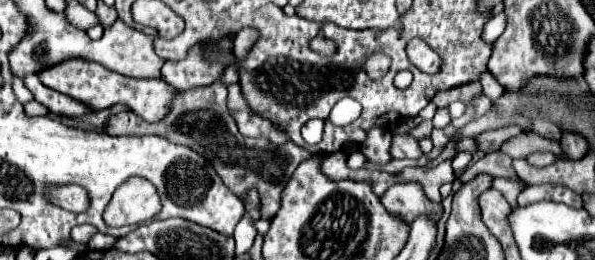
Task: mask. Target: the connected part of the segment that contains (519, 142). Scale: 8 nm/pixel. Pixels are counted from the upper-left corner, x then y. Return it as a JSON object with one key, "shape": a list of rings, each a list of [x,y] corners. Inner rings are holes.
{"shape":[[[532,131],[522,133],[518,137],[510,137],[508,143],[502,147],[502,153],[510,155],[512,159],[526,157],[534,151],[552,151],[554,155],[562,155],[560,141],[550,141],[550,139],[546,141],[546,139],[542,139],[542,135],[534,135]]]}

